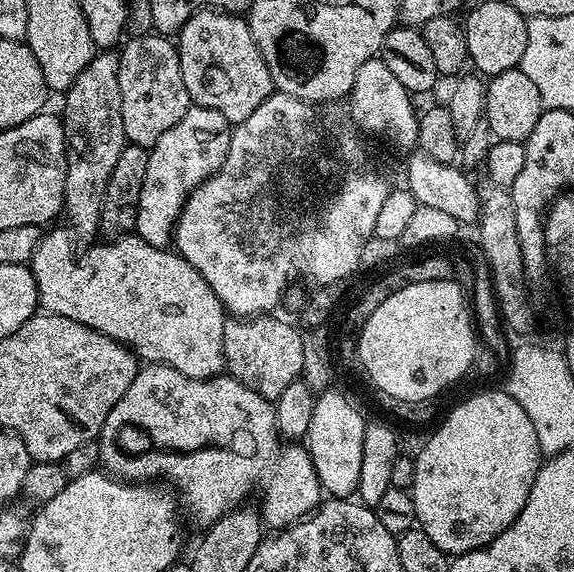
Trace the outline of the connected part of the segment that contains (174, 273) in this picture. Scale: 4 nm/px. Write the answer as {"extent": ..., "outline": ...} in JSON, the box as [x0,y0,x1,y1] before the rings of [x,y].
{"extent":[29,230,225,379],"outline":[[[66,230],[63,231],[51,231],[48,235],[46,232],[40,238],[29,264],[33,277],[37,281],[39,307],[46,314],[69,317],[69,321],[81,321],[81,325],[89,325],[89,329],[97,329],[97,333],[105,333],[105,337],[113,337],[117,342],[134,351],[144,364],[160,363],[161,365],[169,365],[173,369],[177,369],[177,373],[185,373],[187,377],[193,377],[194,379],[212,379],[213,376],[220,374],[224,370],[223,325],[225,322],[225,308],[223,302],[217,297],[217,293],[213,293],[213,289],[209,287],[209,281],[205,281],[205,277],[201,277],[201,273],[197,273],[197,269],[193,269],[193,265],[189,265],[189,261],[185,261],[174,250],[149,245],[134,233],[114,241],[100,242],[100,247],[95,247],[96,245],[88,246],[84,250],[88,251],[78,259],[75,256],[74,249],[71,248],[71,243],[73,244],[72,236]]]}

